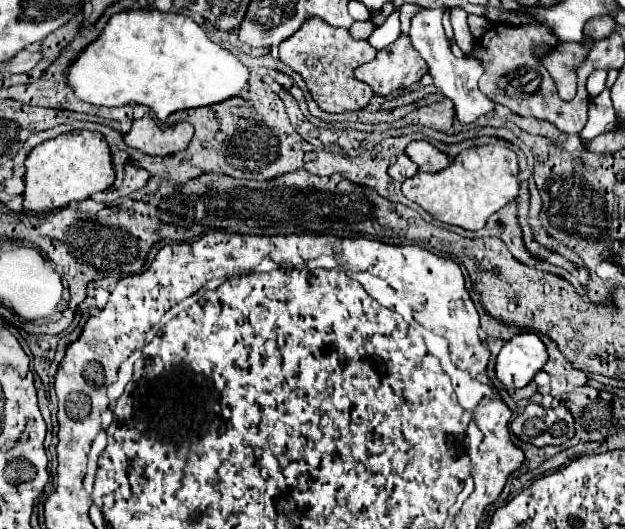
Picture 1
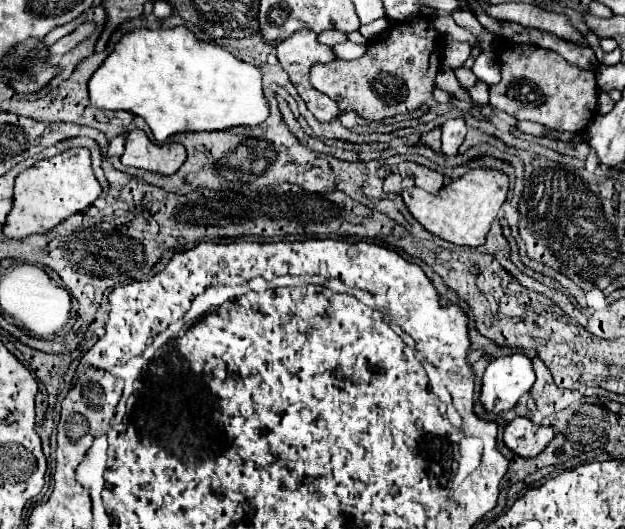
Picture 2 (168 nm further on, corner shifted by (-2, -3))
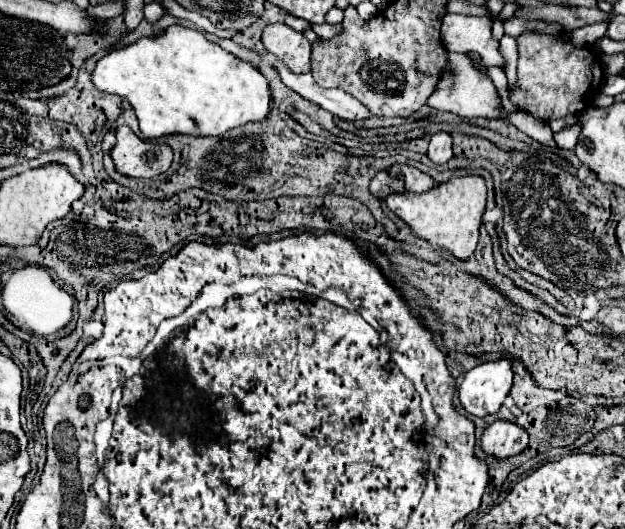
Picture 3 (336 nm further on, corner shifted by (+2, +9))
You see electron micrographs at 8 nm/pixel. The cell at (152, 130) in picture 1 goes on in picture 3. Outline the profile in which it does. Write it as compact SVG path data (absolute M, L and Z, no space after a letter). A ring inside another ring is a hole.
M128 126L116 128L116 146L110 152L116 172L128 178L154 178L172 164L170 146L140 140Z

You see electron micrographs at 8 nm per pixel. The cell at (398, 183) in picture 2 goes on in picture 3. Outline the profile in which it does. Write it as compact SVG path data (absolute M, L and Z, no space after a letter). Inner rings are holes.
M378 172L372 182L370 182L370 192L372 196L376 196L378 200L384 200L388 194L394 192L404 192L402 188L402 180L394 180L388 176L388 172Z

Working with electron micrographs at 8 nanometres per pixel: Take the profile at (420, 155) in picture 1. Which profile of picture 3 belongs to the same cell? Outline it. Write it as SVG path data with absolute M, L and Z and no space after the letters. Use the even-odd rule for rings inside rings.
M394 164L388 174L392 178L400 178L404 180L404 186L406 186L406 192L414 192L414 194L422 194L422 192L428 192L430 188L434 188L434 180L420 172L418 168L412 168L412 166L406 166L406 164Z

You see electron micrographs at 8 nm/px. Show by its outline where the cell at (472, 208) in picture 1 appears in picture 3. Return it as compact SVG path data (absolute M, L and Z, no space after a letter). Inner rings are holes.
M462 176L434 186L422 196L410 196L410 192L390 194L384 202L410 226L414 236L428 240L432 248L448 250L458 260L468 260L478 242L478 228L486 206L486 184L480 176Z

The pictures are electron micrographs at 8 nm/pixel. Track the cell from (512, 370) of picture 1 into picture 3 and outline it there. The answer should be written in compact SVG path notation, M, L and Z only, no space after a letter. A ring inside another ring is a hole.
M506 358L496 360L496 362L486 362L486 364L478 364L476 368L468 370L464 374L464 380L458 384L458 400L462 404L462 408L478 418L484 418L488 414L496 414L504 402L504 398L508 396L512 388L512 368L510 362Z

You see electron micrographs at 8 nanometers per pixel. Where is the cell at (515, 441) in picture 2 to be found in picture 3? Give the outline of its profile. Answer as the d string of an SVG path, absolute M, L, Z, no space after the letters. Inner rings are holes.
M496 420L484 430L480 438L480 446L488 456L500 460L500 458L520 454L528 446L528 434L512 422Z

